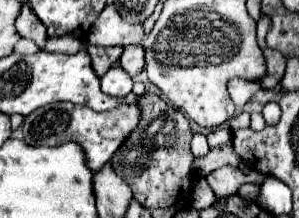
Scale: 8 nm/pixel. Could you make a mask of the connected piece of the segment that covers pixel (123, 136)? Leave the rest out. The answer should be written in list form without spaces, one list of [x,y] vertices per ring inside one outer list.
[[[55,102],[51,106],[37,108],[23,122],[25,142],[31,146],[57,146],[63,142],[79,142],[87,154],[87,162],[91,170],[101,170],[105,162],[119,150],[119,146],[127,140],[127,136],[137,128],[143,110],[139,106],[119,106],[119,110],[95,112],[87,106],[77,106],[69,102]]]

